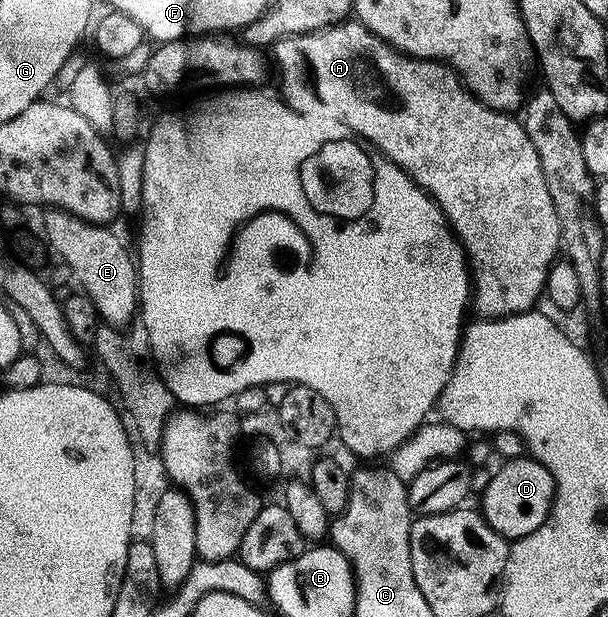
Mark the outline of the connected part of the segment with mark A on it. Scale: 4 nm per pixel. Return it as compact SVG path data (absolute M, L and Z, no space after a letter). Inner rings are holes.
M344 22L334 28L327 28L322 32L305 34L283 39L273 48L275 60L279 63L279 72L283 75L283 93L281 99L287 107L292 108L302 116L312 115L320 121L332 120L351 132L356 132L370 147L382 152L417 186L427 191L427 195L435 199L435 205L445 214L445 218L451 224L455 237L467 253L467 263L473 277L473 312L476 317L484 320L504 320L510 316L520 316L532 311L540 299L544 299L547 291L547 279L553 267L561 256L563 246L563 231L561 230L561 218L557 218L557 206L553 206L553 194L549 192L549 182L545 182L545 170L541 170L541 158L537 158L537 146L529 138L529 134L523 128L522 123L514 115L498 112L489 106L485 106L475 97L463 80L455 72L455 69L440 64L437 60L417 60L399 52L393 46L386 44L377 34L373 34L368 28L358 22Z

